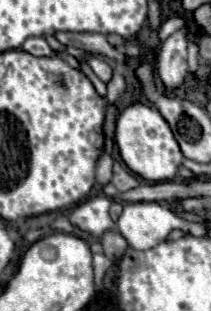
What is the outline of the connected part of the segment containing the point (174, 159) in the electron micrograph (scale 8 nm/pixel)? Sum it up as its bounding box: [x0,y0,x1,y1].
[114,102,182,182]

